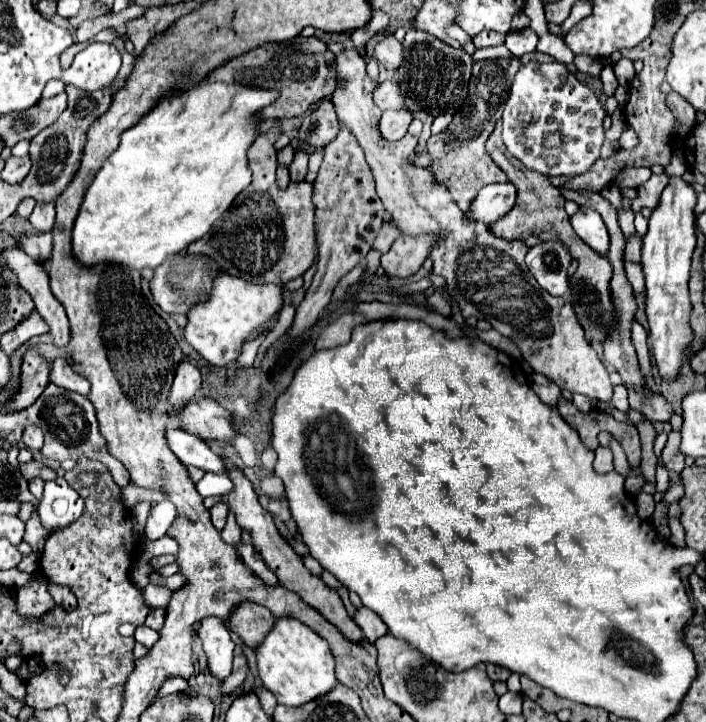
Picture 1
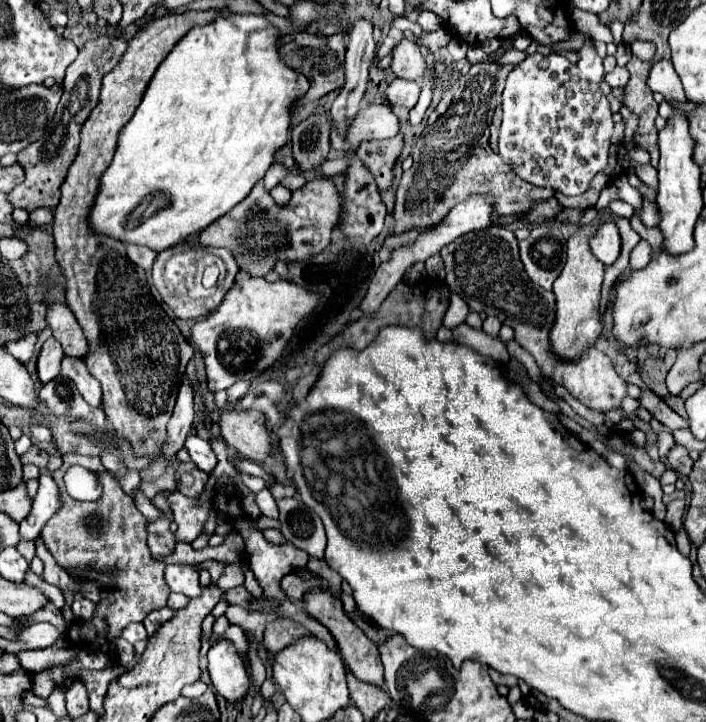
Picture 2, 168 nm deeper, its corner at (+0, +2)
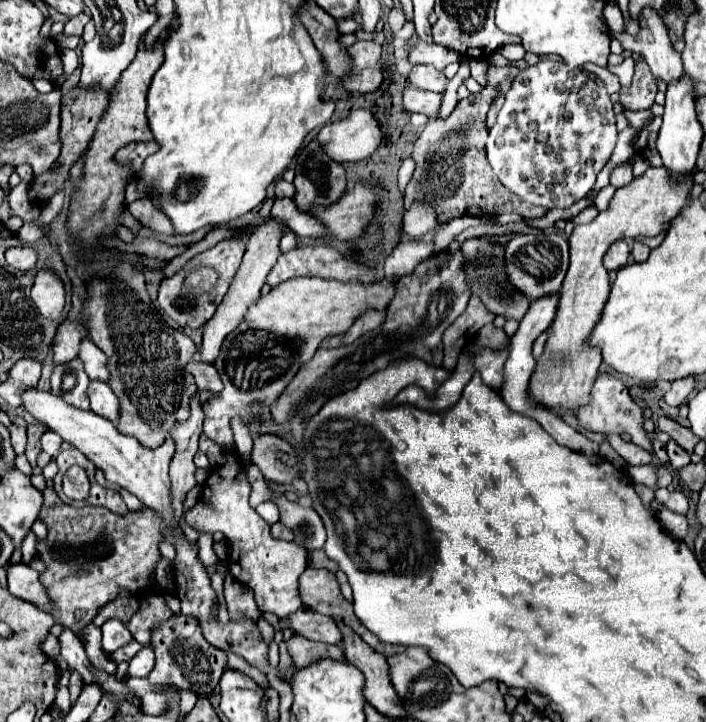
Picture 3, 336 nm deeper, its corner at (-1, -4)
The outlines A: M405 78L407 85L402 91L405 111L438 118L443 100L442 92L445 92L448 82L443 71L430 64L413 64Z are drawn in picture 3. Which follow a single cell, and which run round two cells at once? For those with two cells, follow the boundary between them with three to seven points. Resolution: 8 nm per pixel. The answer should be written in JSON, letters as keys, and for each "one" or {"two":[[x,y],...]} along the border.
{"A":{"two":[[407,85],[424,89],[441,93]]}}

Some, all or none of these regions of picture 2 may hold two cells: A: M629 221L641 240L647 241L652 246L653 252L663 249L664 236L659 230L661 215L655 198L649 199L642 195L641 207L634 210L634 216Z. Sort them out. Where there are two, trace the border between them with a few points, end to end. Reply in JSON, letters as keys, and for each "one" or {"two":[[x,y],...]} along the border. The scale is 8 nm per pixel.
{"A":{"two":[[634,216],[638,217],[646,226],[658,226]]}}

